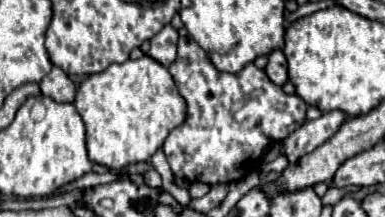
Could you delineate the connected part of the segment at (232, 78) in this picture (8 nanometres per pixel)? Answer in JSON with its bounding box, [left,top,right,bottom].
[163,36,307,186]

